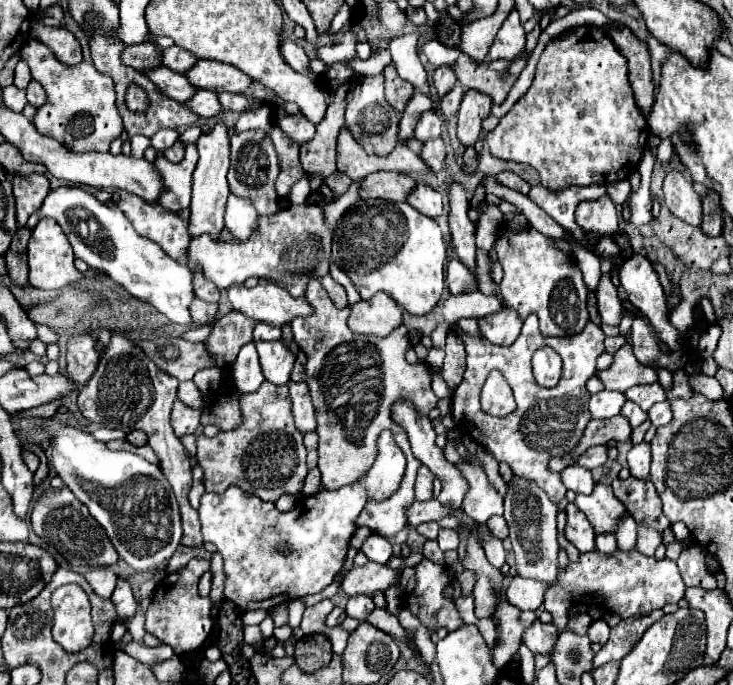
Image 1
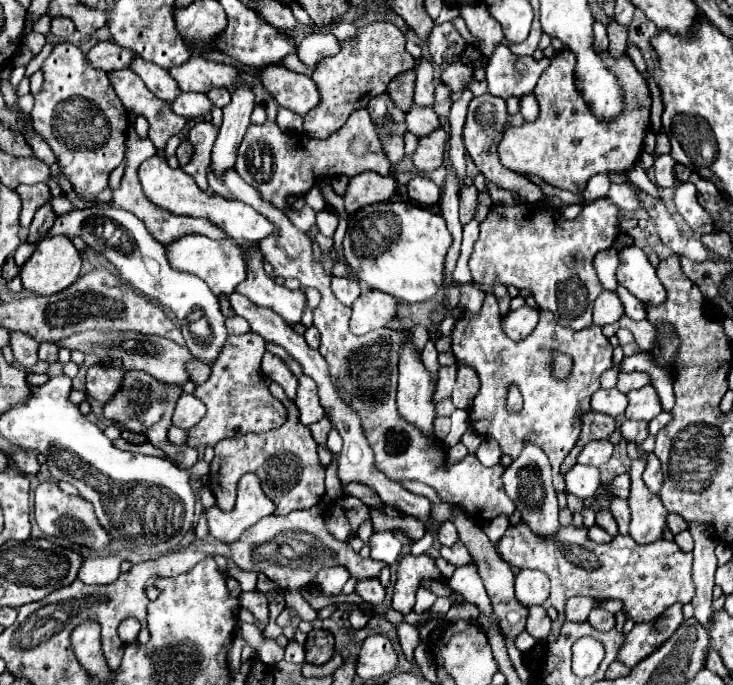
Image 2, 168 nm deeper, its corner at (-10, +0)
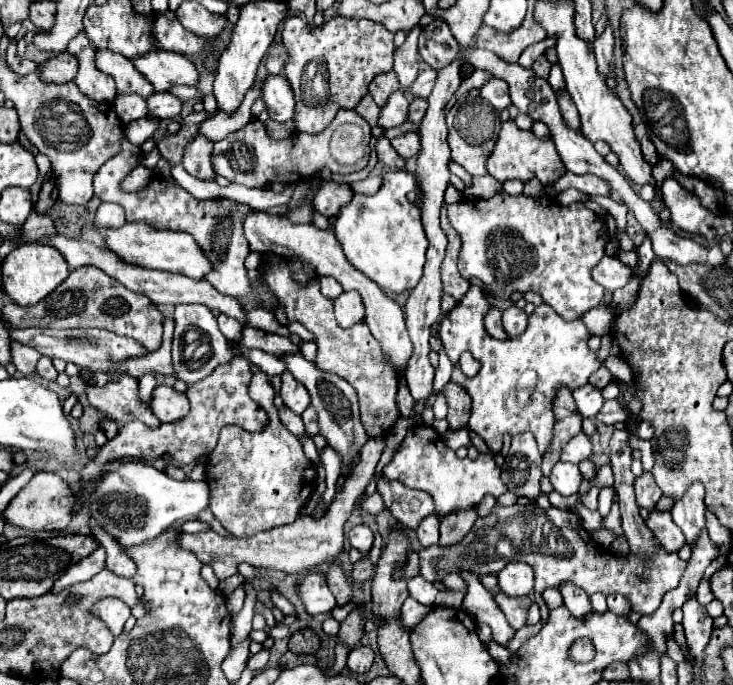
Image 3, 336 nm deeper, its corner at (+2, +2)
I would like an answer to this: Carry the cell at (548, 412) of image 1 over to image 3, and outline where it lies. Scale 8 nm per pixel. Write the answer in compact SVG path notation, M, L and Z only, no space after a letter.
M474 284L440 322L440 340L454 364L466 350L484 364L484 370L480 370L474 378L462 376L460 370L452 372L452 380L472 398L468 430L478 434L494 454L500 452L506 432L510 436L518 432L532 432L540 452L544 452L552 438L552 398L556 386L560 386L560 382L564 382L570 390L584 386L590 374L600 368L596 352L588 348L588 328L580 318L566 322L550 306L542 304L529 315L527 328L520 336L502 342L492 338L484 328L486 308L490 308L490 304L482 296L482 288Z

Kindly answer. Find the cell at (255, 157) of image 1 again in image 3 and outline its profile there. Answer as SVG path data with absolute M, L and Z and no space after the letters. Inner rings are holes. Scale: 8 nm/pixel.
M340 110L336 118L318 134L294 134L286 140L274 140L266 134L260 120L248 122L248 126L228 134L224 140L214 144L212 166L214 172L228 178L234 184L244 184L250 188L264 188L272 182L292 184L300 178L310 178L320 172L322 166L330 168L334 174L352 174L368 164L370 156L370 126L356 110ZM334 132L338 132L338 144L334 142Z

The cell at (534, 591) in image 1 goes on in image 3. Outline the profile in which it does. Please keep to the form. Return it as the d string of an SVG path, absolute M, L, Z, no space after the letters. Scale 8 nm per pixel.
M508 562L498 574L498 586L508 596L526 596L534 586L534 572L524 562Z

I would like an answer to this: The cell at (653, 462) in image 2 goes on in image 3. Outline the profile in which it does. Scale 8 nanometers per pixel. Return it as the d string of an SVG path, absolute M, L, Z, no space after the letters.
M644 472L640 478L636 478L634 488L636 488L638 506L642 506L646 510L652 510L656 506L656 502L660 500L660 496L662 496L662 490L654 482L654 476L648 474L648 472Z

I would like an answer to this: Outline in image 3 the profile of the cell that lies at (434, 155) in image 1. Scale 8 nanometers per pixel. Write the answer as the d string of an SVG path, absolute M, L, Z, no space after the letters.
M406 132L402 136L396 136L390 140L390 144L402 158L410 158L420 152L420 136L416 132Z

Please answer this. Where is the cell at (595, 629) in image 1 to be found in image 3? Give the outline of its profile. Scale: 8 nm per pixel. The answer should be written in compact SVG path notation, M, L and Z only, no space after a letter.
M562 582L558 590L560 590L562 598L564 598L564 606L566 606L576 618L584 618L584 614L592 612L588 594L586 594L584 590L580 590L578 586L572 586L572 582Z

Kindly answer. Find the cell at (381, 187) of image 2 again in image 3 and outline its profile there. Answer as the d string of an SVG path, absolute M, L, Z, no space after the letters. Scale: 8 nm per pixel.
M324 182L322 188L316 192L312 206L316 212L320 212L326 218L332 218L338 214L338 210L352 198L352 190L346 184L334 184L334 182Z

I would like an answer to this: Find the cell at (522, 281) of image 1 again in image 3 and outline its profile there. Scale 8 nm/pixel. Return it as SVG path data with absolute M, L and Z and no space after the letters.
M498 192L488 200L460 200L448 206L448 220L460 234L462 248L458 256L458 270L464 278L478 278L494 298L510 298L512 292L538 292L548 306L556 310L564 320L576 320L590 308L602 302L604 288L592 280L590 270L604 256L608 240L604 220L588 210L582 202L560 206L550 196L510 196Z

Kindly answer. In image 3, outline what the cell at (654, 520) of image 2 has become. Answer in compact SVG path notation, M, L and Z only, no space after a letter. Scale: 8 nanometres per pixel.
M614 502L610 514L602 518L602 528L604 530L612 530L616 534L622 534L622 530L620 530L620 510L618 510L618 502Z

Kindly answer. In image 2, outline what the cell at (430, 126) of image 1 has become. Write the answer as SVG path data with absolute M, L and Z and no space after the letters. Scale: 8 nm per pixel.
M412 106L412 110L406 114L406 124L408 124L408 132L416 134L418 138L430 136L434 130L442 128L440 118L432 106L428 106L428 108L414 108Z

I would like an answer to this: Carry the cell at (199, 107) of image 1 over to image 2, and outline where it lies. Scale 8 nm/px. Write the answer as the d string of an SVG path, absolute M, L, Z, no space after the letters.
M182 92L174 102L172 102L172 110L184 118L200 118L206 116L208 112L212 112L212 102L206 94L190 94L190 92Z

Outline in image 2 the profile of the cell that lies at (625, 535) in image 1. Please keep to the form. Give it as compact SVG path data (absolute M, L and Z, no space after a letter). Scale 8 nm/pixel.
M618 498L612 502L612 514L618 522L618 530L620 534L628 534L628 528L630 528L630 508L628 508L628 502Z

